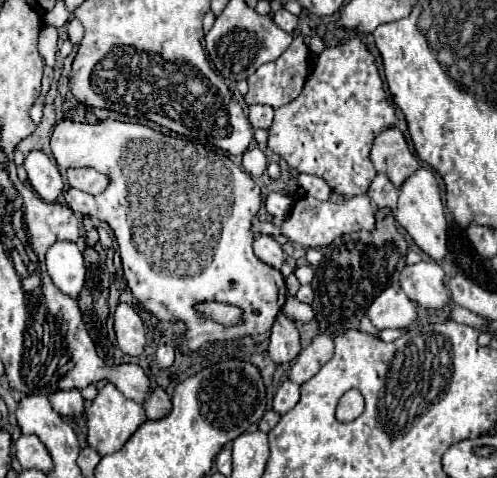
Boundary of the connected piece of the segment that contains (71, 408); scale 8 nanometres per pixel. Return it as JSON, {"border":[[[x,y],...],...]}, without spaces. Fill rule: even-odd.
{"border":[[[77,388],[73,390],[59,390],[49,396],[49,402],[53,410],[65,418],[69,416],[81,416],[83,414],[83,396]]]}

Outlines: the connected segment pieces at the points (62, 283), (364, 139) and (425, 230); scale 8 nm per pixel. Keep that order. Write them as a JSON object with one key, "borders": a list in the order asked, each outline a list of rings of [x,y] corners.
{"borders":[[[[55,242],[47,250],[47,272],[61,292],[69,294],[71,298],[77,298],[85,280],[83,256],[77,244]]],[[[353,34],[345,44],[325,48],[319,54],[315,64],[317,66],[313,68],[311,76],[307,78],[303,92],[287,106],[275,110],[275,118],[269,128],[267,146],[275,154],[285,158],[285,162],[293,170],[297,170],[301,174],[315,174],[315,176],[323,178],[331,186],[331,190],[337,194],[343,194],[343,196],[365,194],[369,188],[369,182],[377,174],[369,160],[369,150],[371,150],[373,138],[381,130],[397,124],[395,108],[387,102],[387,94],[383,90],[383,82],[377,72],[375,60],[357,34]]],[[[421,166],[403,182],[403,186],[399,188],[399,204],[395,220],[407,230],[413,242],[433,260],[441,260],[447,254],[447,220],[443,214],[439,186],[431,168]]]]}

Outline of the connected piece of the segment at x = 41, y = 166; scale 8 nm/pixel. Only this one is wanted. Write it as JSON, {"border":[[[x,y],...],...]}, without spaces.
{"border":[[[29,152],[25,156],[25,170],[29,176],[29,186],[45,200],[55,202],[63,192],[63,176],[57,170],[55,162],[43,152]]]}

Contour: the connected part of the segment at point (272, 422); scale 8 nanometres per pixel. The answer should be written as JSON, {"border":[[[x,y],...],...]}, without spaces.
{"border":[[[269,410],[269,412],[265,412],[265,416],[259,422],[259,430],[269,432],[269,430],[273,430],[279,424],[279,420],[281,420],[281,414],[277,414],[275,410]]]}

